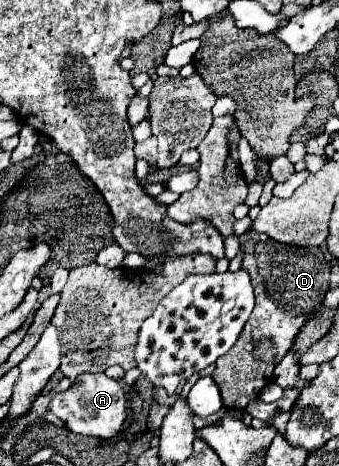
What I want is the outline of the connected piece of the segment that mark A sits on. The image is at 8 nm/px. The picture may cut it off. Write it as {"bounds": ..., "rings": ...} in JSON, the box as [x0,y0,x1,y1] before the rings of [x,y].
{"bounds":[49,368,139,438],"rings":[[[137,368],[127,370],[121,378],[109,378],[105,374],[91,374],[85,372],[77,376],[77,380],[63,392],[55,392],[51,396],[49,410],[63,420],[65,428],[75,434],[83,436],[97,436],[97,438],[113,438],[119,434],[123,422],[127,420],[127,398],[123,392],[123,382],[135,382],[139,376]]]}

